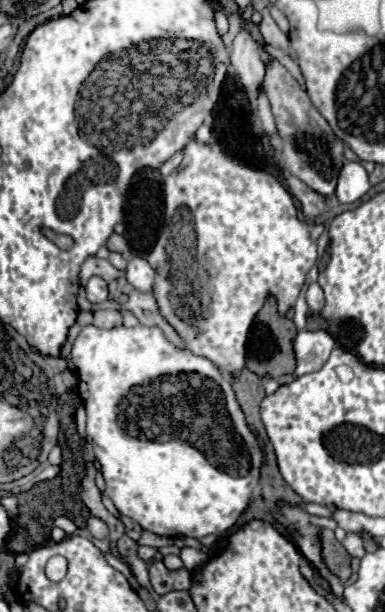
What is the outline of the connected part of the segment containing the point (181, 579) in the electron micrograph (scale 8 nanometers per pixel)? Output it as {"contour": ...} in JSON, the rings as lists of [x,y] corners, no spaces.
{"contour":[[[154,560],[148,564],[150,584],[158,594],[166,594],[172,590],[186,590],[190,586],[190,572],[186,568],[182,570],[168,570],[160,560]]]}

